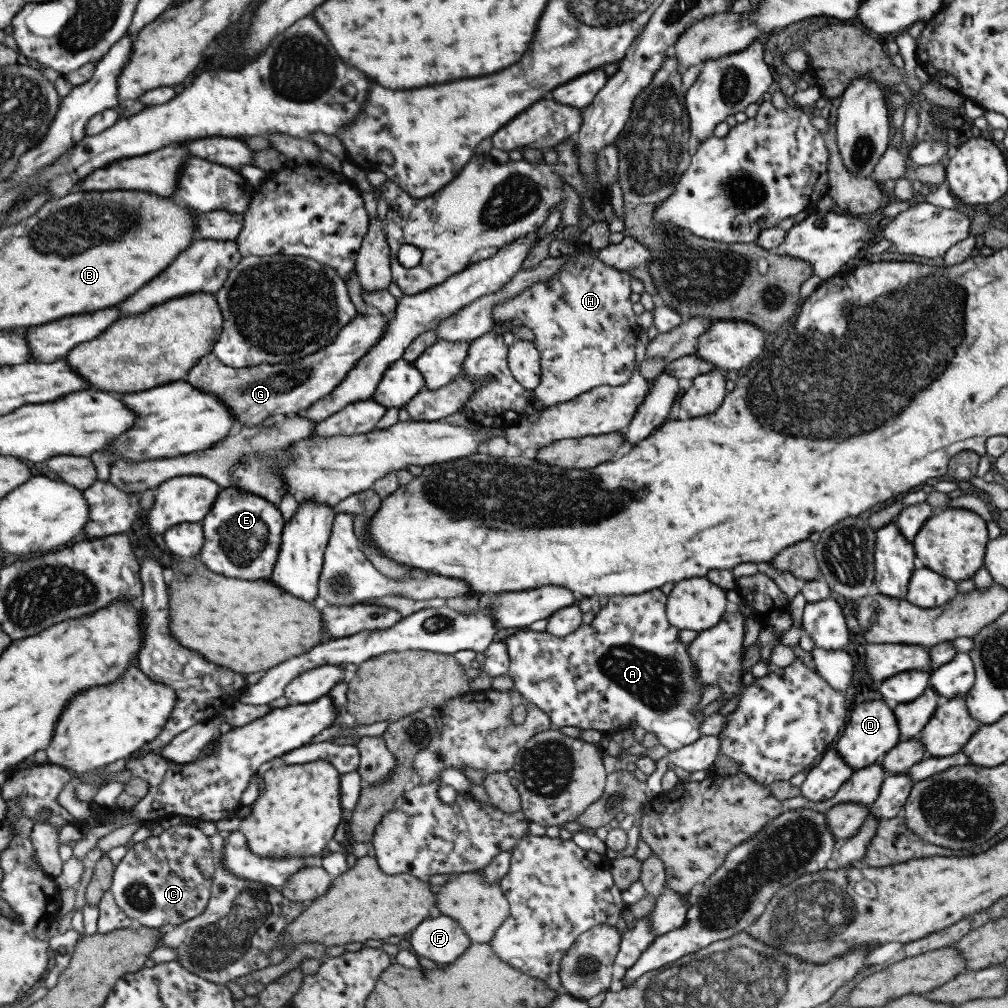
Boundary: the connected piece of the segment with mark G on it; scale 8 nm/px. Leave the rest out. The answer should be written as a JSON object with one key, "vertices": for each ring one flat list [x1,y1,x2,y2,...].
{"vertices":[[369,308,366,315,357,315,335,336,334,342,304,358,284,364,261,364,253,367,232,368,222,364,218,357,210,352,189,370,184,378,200,388,218,397,233,412,233,418,239,426,257,426,270,416,298,415,310,409,318,400,329,395,362,358,385,334,388,319,381,312]]}

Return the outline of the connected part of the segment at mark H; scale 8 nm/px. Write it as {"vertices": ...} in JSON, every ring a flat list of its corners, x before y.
{"vertices":[[577,250,576,253,571,253,570,256,572,256,572,258,576,256,576,264,566,263,566,265,562,267,562,270,552,278,544,280,543,282,537,282,530,286,530,288,523,290,518,296,513,296,512,298,507,298,507,300,499,302,493,310,493,319,496,324,510,324,510,321,512,321,513,318,520,318,523,325,534,332,535,339,533,343,536,345,541,356,541,381,533,390,533,398,538,400,538,404,542,404,543,409,550,408,550,406,556,406,558,403,574,400,576,396,595,386,608,385,617,387,626,384,630,380,630,377,633,375,637,366,635,355,636,337,641,331,641,328,636,323,636,314,633,311,632,300,630,300,630,294,632,294,632,277,626,272,616,270,616,268,602,263,602,261,596,257,596,254,592,254,592,252,583,252,582,254,579,254,579,251]]}

